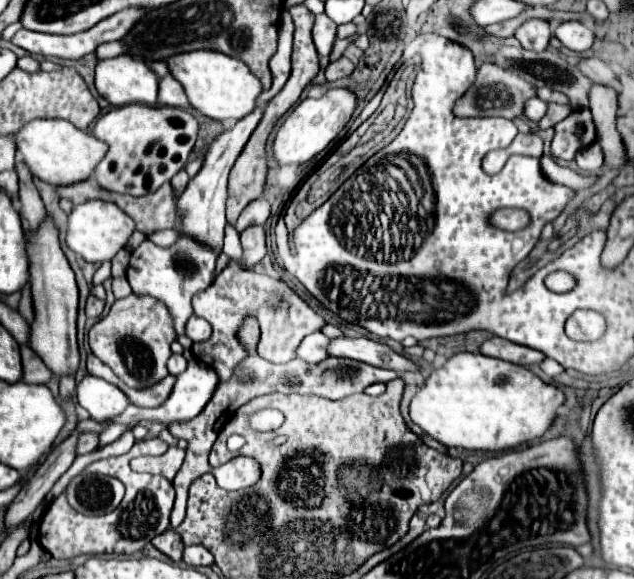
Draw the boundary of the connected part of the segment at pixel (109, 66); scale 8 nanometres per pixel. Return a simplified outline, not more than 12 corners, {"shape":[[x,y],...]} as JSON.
{"shape":[[143,61],[97,63],[95,87],[113,107],[155,105],[159,79]]}

